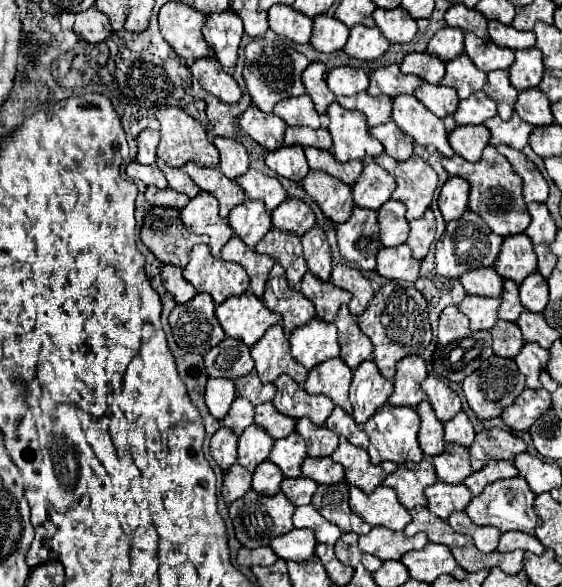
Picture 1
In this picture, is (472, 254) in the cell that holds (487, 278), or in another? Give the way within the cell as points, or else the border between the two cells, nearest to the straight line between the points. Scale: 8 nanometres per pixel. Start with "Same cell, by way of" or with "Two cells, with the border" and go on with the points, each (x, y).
Two cells, with the border (459, 279), (465, 272), (467, 272), (467, 270), (476, 270), (487, 266), (494, 266)

